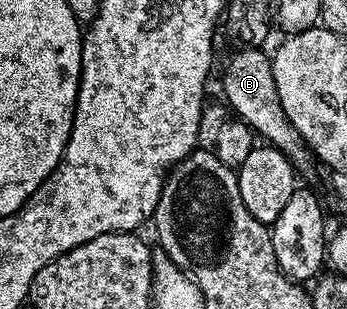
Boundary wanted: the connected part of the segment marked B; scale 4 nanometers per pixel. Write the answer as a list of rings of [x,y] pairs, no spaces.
[[[246,46],[238,49],[231,56],[227,69],[223,72],[223,96],[227,104],[232,108],[234,115],[248,124],[256,135],[263,136],[268,145],[286,154],[296,169],[303,170],[307,163],[312,163],[313,153],[307,147],[307,143],[297,134],[297,130],[289,122],[281,102],[277,98],[277,82],[273,82],[273,70],[268,53],[263,53],[262,47],[248,48]]]

